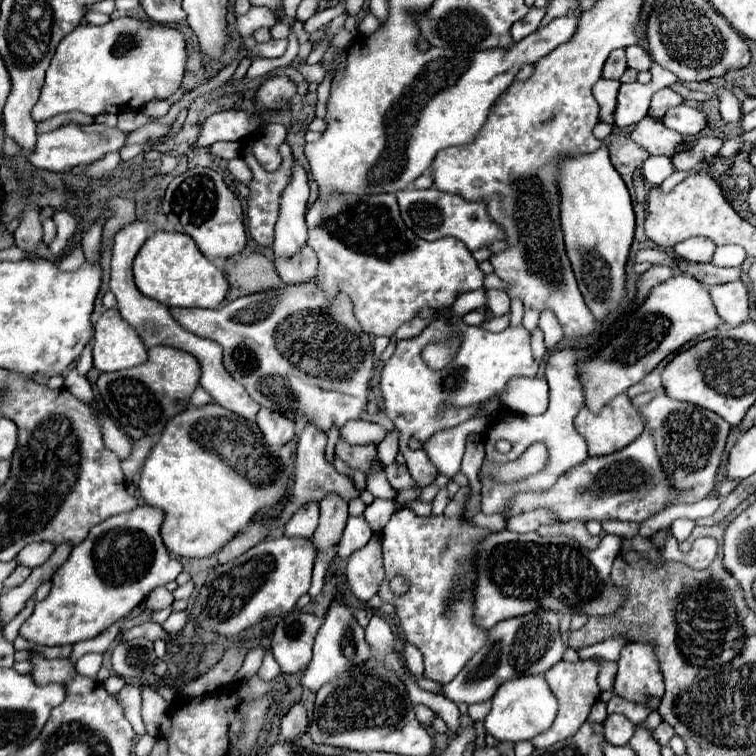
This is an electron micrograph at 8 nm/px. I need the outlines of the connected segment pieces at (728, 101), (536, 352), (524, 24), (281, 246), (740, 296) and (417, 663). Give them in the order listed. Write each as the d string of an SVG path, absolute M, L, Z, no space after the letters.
M719 86L717 88L717 98L721 102L721 118L733 126L739 124L741 120L741 110L739 110L739 100L731 94L731 90L727 86Z
M535 330L535 334L531 336L531 350L533 350L533 356L537 362L541 362L547 354L547 348L545 348L545 342L543 342L543 334L541 330Z
M533 6L525 18L521 18L519 22L515 22L515 24L511 26L511 36L513 36L513 40L519 42L519 40L523 40L525 36L529 36L531 32L535 32L535 30L539 28L543 16L545 16L545 8L535 8L535 6Z
M295 162L293 180L283 192L279 220L275 226L273 250L277 258L291 258L305 246L307 242L307 224L305 224L307 200L309 200L307 174Z
M741 280L713 286L709 292L717 314L727 326L743 324L749 318L749 290Z
M407 640L403 642L403 658L405 658L407 668L409 668L415 676L423 676L423 658L421 658L421 652L417 650L415 644L409 644Z

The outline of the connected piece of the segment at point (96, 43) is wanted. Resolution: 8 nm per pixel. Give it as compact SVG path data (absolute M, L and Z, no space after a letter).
M119 18L103 26L81 24L61 40L31 118L41 122L73 110L89 116L121 114L121 106L123 112L141 110L147 102L171 98L179 90L185 60L185 38L173 26L137 18Z

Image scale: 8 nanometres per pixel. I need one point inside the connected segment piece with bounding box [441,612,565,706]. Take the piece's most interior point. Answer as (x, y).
(530, 644)

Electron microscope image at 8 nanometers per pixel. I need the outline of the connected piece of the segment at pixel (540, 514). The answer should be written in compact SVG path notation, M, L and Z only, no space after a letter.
M537 508L533 512L507 518L507 530L513 532L531 532L543 524L557 524L557 520L553 520L553 514L547 508Z

